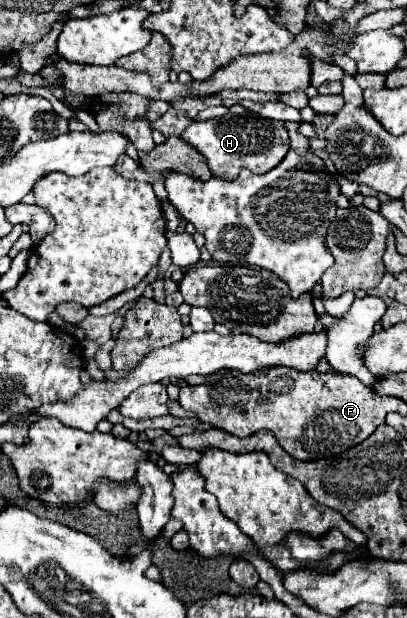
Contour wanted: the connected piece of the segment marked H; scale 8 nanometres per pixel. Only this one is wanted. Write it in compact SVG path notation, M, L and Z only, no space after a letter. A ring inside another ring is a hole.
M227 113L219 119L197 121L189 125L181 137L205 155L205 159L209 161L209 169L215 177L225 179L237 177L241 169L249 169L253 173L267 173L277 167L289 151L289 133L283 121L273 121L261 115Z

